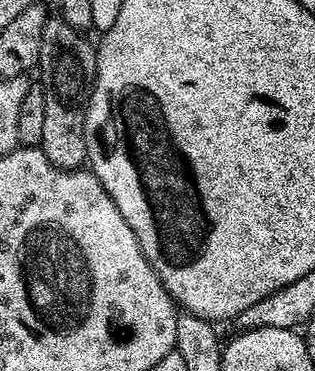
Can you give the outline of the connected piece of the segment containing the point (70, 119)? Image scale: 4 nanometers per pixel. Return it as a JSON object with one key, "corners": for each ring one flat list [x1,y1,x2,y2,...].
{"corners":[[50,18,42,30,42,50,38,73,44,81,46,115,42,125,39,147,43,148,49,164,61,170,76,170,85,163,84,109,90,85,96,78,96,48,87,35,72,29,65,20]]}

